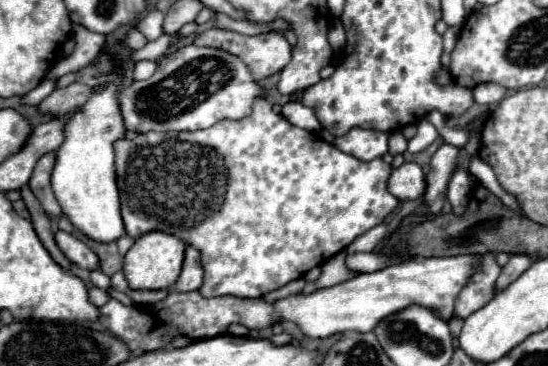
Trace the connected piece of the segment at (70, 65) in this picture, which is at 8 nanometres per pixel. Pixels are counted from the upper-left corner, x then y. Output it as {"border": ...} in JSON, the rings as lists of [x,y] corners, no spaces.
{"border":[[[78,24],[74,26],[72,36],[74,36],[74,42],[76,42],[74,52],[70,56],[66,56],[60,64],[54,64],[50,68],[50,72],[46,74],[46,78],[60,78],[68,72],[82,70],[95,61],[106,43],[105,35],[90,32],[90,30],[86,30]]]}

